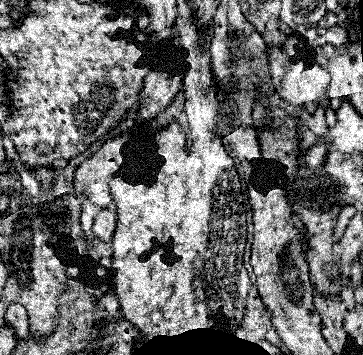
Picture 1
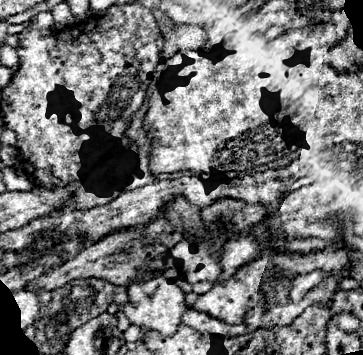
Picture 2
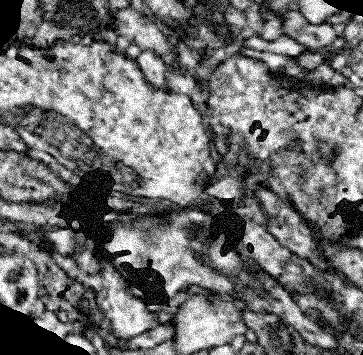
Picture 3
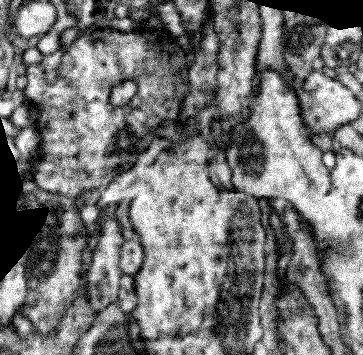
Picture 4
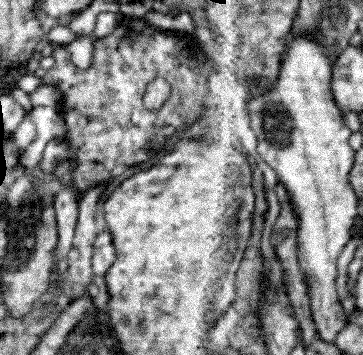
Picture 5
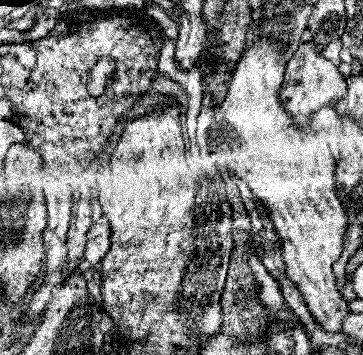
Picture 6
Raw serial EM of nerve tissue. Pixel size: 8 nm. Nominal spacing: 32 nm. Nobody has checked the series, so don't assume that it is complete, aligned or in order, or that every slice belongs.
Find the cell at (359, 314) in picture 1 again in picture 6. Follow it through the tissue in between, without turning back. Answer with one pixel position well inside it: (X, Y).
(359, 327)

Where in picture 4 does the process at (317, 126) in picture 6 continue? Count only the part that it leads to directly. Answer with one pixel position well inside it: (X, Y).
(348, 138)

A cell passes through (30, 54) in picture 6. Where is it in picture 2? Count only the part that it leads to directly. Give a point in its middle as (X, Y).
(0, 76)

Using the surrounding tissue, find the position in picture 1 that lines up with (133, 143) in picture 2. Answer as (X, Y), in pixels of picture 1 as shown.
(141, 111)

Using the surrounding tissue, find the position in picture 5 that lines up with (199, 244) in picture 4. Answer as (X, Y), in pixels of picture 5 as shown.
(175, 243)

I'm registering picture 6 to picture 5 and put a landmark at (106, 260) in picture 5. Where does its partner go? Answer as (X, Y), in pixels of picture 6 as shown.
(101, 249)

